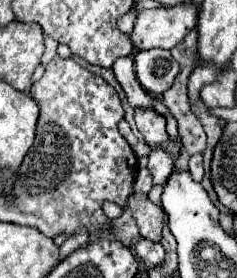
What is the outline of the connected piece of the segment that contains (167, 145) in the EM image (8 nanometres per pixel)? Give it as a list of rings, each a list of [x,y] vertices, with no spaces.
[[[167,138],[165,142],[161,142],[159,144],[163,150],[167,150],[167,154],[173,158],[173,162],[177,162],[179,160],[179,156],[181,156],[181,152],[183,152],[183,142],[181,140],[175,140],[175,138]]]

